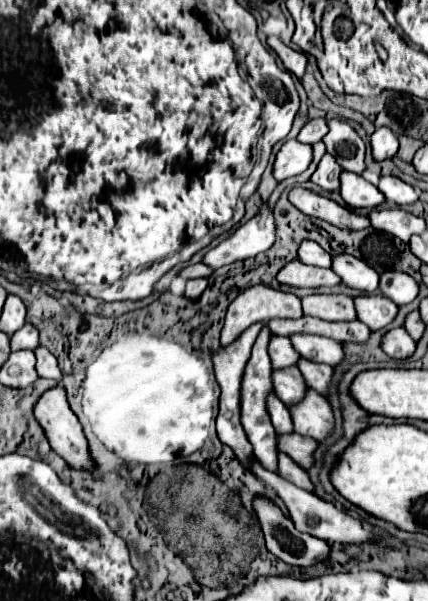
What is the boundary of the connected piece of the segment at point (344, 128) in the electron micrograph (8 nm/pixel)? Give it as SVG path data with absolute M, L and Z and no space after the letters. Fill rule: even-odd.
M333 118L327 120L329 132L323 136L323 144L327 152L337 160L343 170L361 174L365 170L365 144L357 136L357 132L343 120Z

